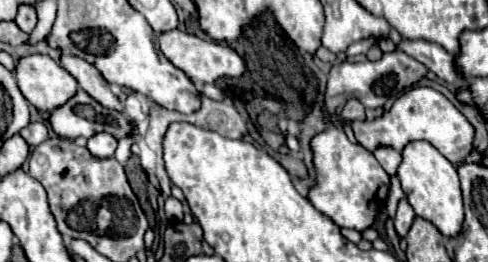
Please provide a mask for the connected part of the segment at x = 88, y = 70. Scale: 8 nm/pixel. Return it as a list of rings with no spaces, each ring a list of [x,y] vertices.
[[[61,54],[61,66],[79,82],[79,86],[95,98],[99,104],[107,106],[109,110],[123,110],[117,96],[111,92],[107,80],[101,76],[101,72],[91,66],[87,60],[71,54]]]

